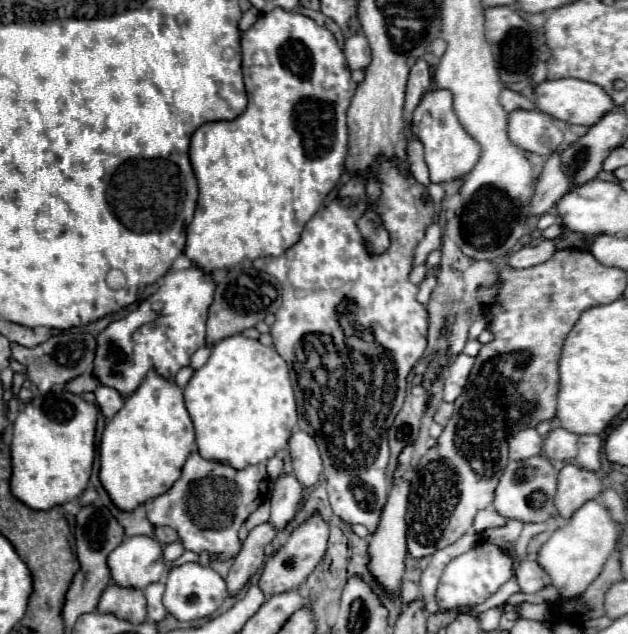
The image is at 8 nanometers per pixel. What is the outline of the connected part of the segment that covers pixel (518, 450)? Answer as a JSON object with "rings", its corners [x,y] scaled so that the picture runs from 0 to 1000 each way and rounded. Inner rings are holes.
{"rings":[[[834,675],[822,681],[809,703],[812,703],[812,726],[838,726],[847,719],[863,716],[863,688],[854,681],[854,675]]]}

